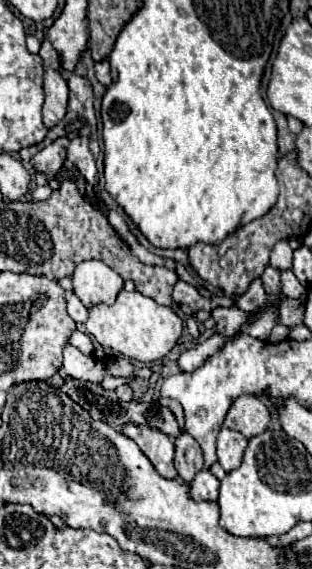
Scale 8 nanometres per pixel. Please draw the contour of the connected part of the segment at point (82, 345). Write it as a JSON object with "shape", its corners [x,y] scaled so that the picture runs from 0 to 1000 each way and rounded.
{"shape":[[[240,580],[228,589],[221,605],[247,610],[272,624],[285,624],[301,615],[301,606],[292,596],[250,580]]]}

